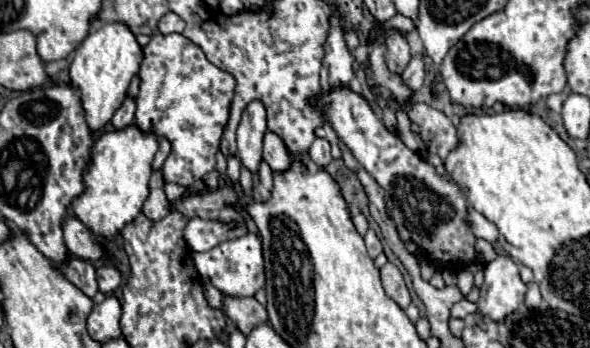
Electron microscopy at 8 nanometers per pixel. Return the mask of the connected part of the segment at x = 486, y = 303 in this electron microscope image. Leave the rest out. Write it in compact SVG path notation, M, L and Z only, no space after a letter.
M497 256L485 264L485 280L477 302L479 312L491 320L503 320L523 304L525 290L527 286L511 256Z

